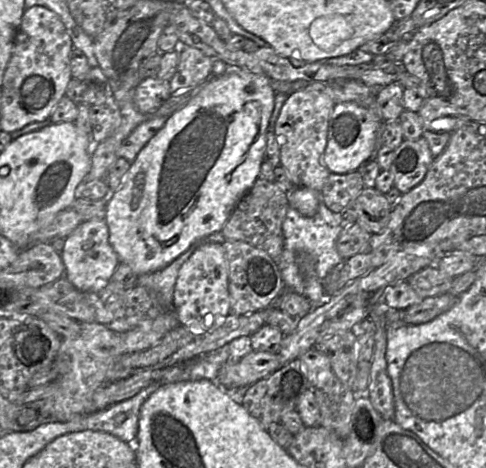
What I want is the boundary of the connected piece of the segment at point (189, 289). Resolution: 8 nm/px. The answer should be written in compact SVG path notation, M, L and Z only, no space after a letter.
M204 243L182 265L173 293L173 309L179 323L195 334L216 329L231 313L228 264L222 244Z

